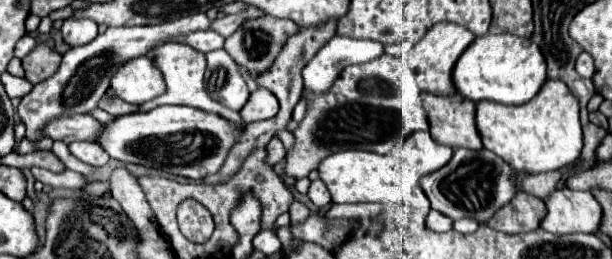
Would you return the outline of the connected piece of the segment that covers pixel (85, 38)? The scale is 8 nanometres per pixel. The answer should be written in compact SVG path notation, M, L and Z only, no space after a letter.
M68 18L62 24L62 36L68 46L82 46L98 36L98 24L88 18Z

